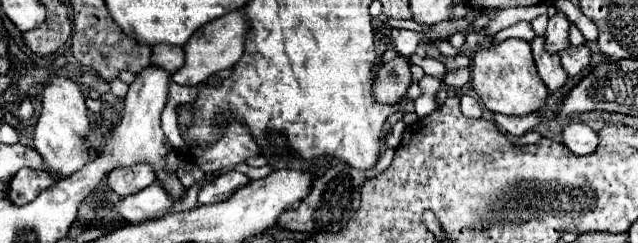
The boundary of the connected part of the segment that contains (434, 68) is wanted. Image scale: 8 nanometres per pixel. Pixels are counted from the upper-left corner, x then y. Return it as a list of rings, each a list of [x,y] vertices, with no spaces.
[[[414,53],[414,55],[410,55],[410,63],[424,67],[424,71],[426,71],[428,75],[434,75],[434,77],[440,77],[440,79],[443,79],[447,74],[447,72],[444,71],[444,65],[442,65],[440,61],[436,61],[436,59],[430,59],[430,57],[418,57],[418,55]]]

